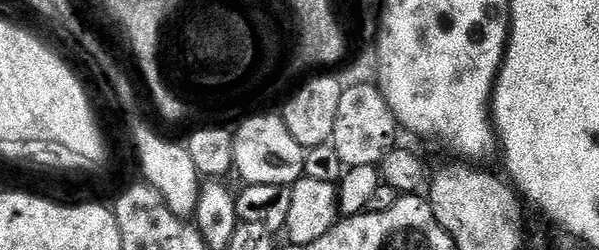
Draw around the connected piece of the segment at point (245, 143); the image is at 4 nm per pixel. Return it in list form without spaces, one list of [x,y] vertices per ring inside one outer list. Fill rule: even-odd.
[[[257,114],[252,122],[246,124],[234,136],[234,168],[243,176],[247,185],[277,184],[293,186],[304,176],[304,158],[306,152],[288,134],[288,126],[282,121],[281,115],[264,116]]]

